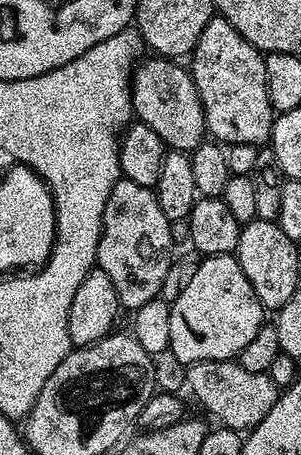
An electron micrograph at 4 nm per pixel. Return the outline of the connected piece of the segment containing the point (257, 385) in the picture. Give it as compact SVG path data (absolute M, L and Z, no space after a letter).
M232 359L190 363L186 367L186 387L193 392L198 402L217 418L218 423L238 432L248 432L256 427L274 407L279 397L279 387L269 378L268 374L247 372Z

